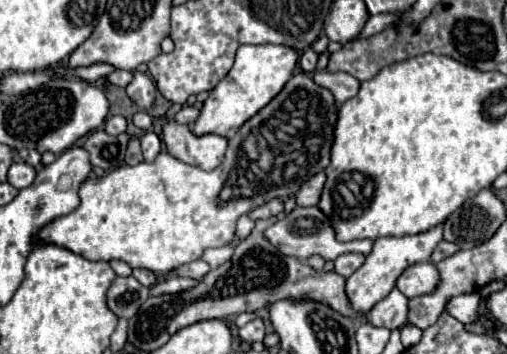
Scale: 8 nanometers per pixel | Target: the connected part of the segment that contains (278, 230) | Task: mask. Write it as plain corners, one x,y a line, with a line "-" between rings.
295,207
283,221
277,221
265,231
265,237
283,253
291,255
297,259
309,259
311,255
321,255
323,259
337,259
343,253
363,253
369,255
373,241
363,239
363,241
351,241
351,243
341,243
335,239
335,229
331,223
327,223
327,215
319,211
319,207

